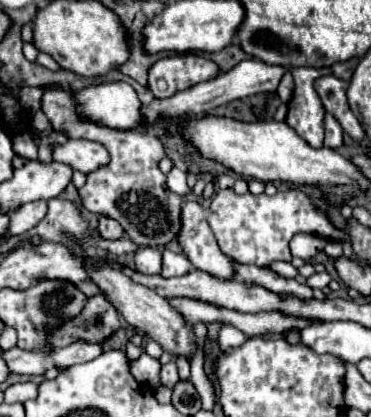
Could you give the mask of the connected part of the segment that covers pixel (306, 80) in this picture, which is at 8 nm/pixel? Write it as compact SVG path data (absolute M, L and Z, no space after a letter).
M294 67L294 95L292 95L292 109L288 103L288 117L286 123L312 147L322 147L324 143L324 115L326 109L314 91L314 79L322 75L330 75L330 67Z

